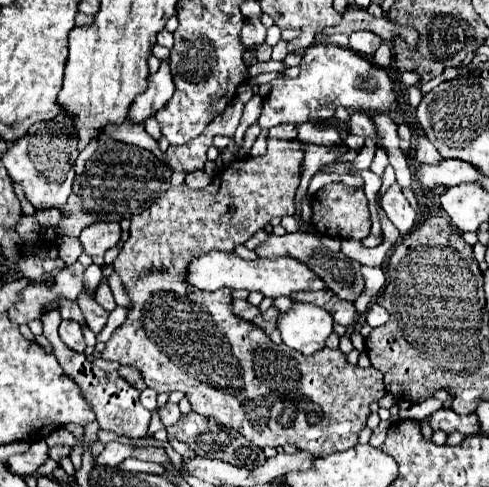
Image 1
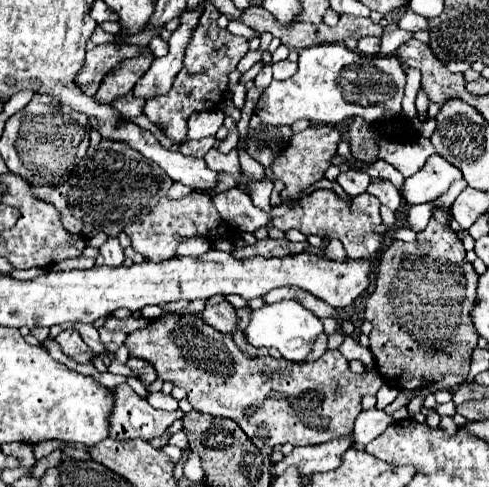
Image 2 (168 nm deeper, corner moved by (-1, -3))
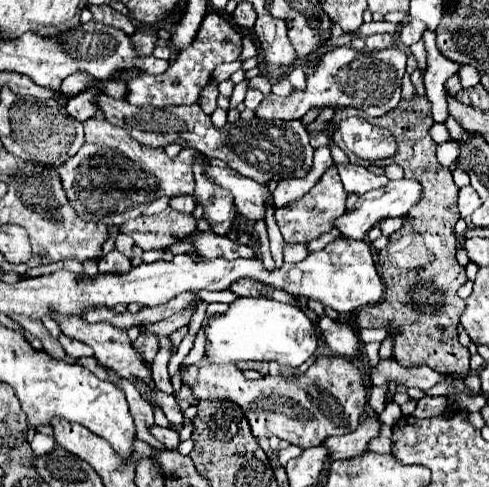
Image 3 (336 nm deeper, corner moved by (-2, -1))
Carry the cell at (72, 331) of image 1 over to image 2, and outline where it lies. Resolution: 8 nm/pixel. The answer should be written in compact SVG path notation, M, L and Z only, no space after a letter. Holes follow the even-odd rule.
M63 330L57 338L55 338L55 342L63 348L63 352L69 356L69 358L73 358L75 362L79 362L79 364L87 364L91 358L93 358L93 350L81 340L81 336L79 336L79 332L77 330Z

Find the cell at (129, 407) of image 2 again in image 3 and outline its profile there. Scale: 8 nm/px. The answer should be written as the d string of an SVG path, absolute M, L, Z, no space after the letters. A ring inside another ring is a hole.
M152 426L150 432L152 432L152 436L154 436L158 442L162 442L162 446L164 446L166 450L178 450L178 444L180 444L178 432L166 430L166 428L160 428L160 426Z

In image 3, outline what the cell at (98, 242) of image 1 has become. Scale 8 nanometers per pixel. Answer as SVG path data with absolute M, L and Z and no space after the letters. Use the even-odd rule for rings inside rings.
M112 250L112 252L108 252L106 256L104 256L104 260L100 260L98 262L98 272L100 274L128 274L128 270L132 268L132 264L130 264L130 260L124 256L124 254L120 254L118 250Z

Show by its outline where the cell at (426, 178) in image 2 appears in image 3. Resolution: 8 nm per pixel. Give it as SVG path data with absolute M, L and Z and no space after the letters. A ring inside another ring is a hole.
M402 178L396 182L388 182L384 188L378 188L378 190L372 190L372 192L366 192L364 196L360 196L354 206L346 208L346 212L334 220L334 228L338 228L340 234L346 238L364 240L372 226L376 226L384 218L404 216L408 212L408 208L412 208L412 204L416 204L416 200L420 200L420 184L416 184L416 180Z

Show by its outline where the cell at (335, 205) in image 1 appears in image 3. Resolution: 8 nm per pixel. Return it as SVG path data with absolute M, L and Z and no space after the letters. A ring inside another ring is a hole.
M328 168L324 172L324 176L298 200L288 202L286 206L276 210L276 222L280 226L280 232L284 236L284 240L290 242L310 242L314 238L318 238L324 232L332 230L332 220L336 220L336 216L342 216L344 212L344 202L346 202L346 192L342 188L342 180L336 172L336 168Z

